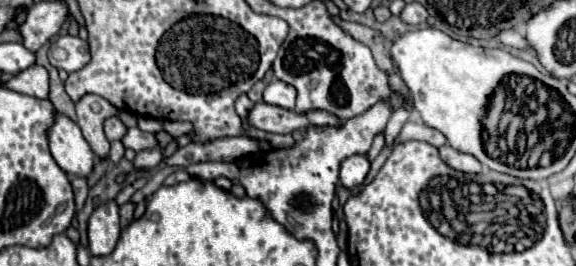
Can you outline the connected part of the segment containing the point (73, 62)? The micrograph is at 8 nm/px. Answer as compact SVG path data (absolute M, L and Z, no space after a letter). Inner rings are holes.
M59 36L59 40L53 44L51 52L49 52L49 62L55 66L55 68L63 68L67 70L69 74L71 72L77 72L81 70L87 62L91 60L91 54L89 54L89 46L85 40L81 40L79 36ZM61 48L67 52L67 58L65 60L59 60L55 56L55 50Z

